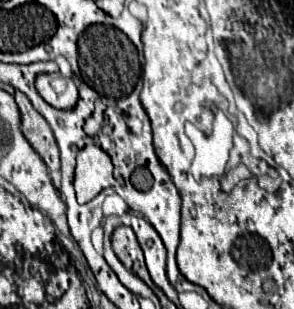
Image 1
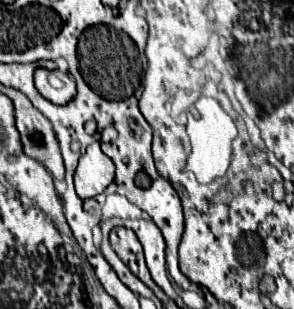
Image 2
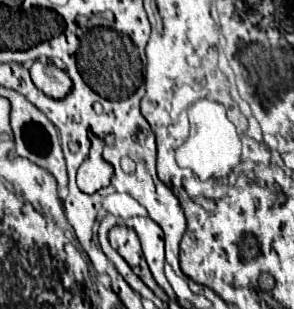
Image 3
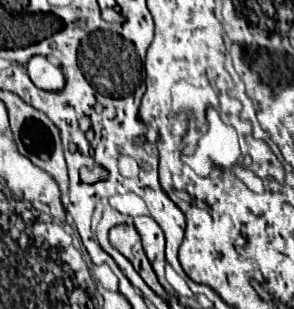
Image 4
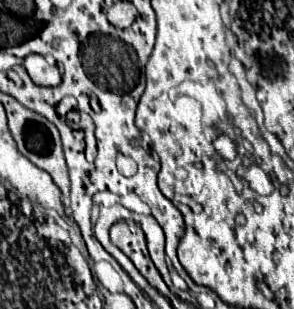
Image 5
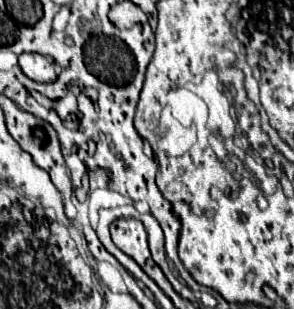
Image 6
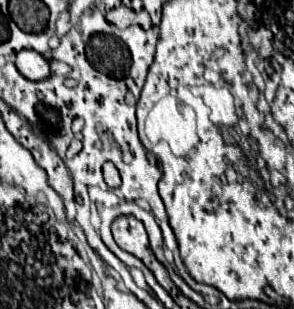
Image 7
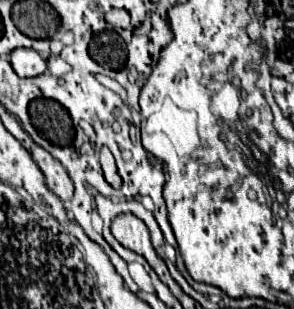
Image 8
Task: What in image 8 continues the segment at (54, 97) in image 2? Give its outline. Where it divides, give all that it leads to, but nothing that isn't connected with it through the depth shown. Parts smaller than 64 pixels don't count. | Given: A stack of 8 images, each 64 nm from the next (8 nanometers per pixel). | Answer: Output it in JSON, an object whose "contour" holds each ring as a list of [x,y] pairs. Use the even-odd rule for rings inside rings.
{"contour":[[[16,48],[10,52],[10,64],[18,76],[40,76],[46,72],[46,62],[40,58],[36,50],[30,48]]]}

